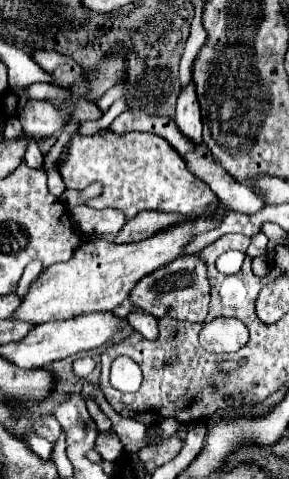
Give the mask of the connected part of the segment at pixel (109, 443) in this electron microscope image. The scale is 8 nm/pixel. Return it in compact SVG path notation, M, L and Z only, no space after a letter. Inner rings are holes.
M99 432L97 442L95 442L95 450L109 462L117 460L123 454L123 444L119 442L115 432Z

